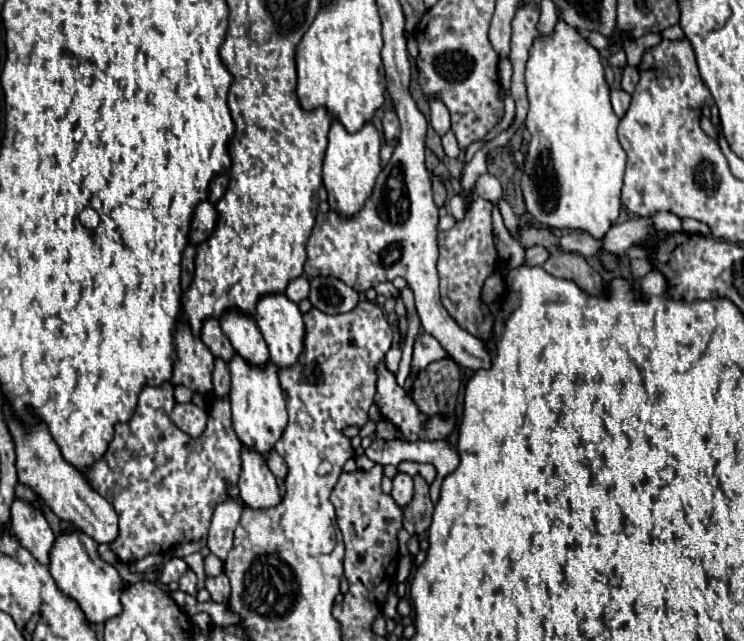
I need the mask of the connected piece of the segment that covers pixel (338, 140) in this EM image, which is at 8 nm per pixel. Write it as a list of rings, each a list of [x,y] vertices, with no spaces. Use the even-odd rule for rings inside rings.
[[[333,119],[329,129],[329,145],[323,161],[323,185],[327,187],[329,205],[333,211],[339,211],[341,215],[355,215],[355,211],[363,207],[381,171],[379,149],[381,137],[371,121],[365,123],[357,133],[349,133],[337,119]]]

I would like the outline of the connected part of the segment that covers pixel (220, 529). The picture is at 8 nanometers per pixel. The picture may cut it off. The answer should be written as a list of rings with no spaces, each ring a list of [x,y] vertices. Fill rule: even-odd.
[[[229,499],[227,503],[221,503],[215,509],[215,515],[209,527],[207,547],[219,559],[225,559],[229,549],[233,547],[233,531],[239,523],[239,515],[241,515],[241,503],[235,499]]]

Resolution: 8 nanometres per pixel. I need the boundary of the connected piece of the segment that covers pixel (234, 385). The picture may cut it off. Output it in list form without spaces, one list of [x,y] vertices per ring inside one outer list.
[[[233,355],[229,361],[231,373],[231,411],[233,411],[233,429],[243,445],[267,453],[279,435],[283,435],[283,427],[287,425],[287,409],[285,397],[279,387],[277,367],[269,361],[265,367],[257,367],[247,363],[241,355]]]

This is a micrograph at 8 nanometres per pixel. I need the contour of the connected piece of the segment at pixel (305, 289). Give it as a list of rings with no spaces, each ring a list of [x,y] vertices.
[[[297,277],[297,279],[293,279],[293,281],[287,285],[285,295],[287,295],[291,301],[299,303],[301,299],[305,299],[305,297],[309,295],[309,281],[307,281],[305,277]]]

